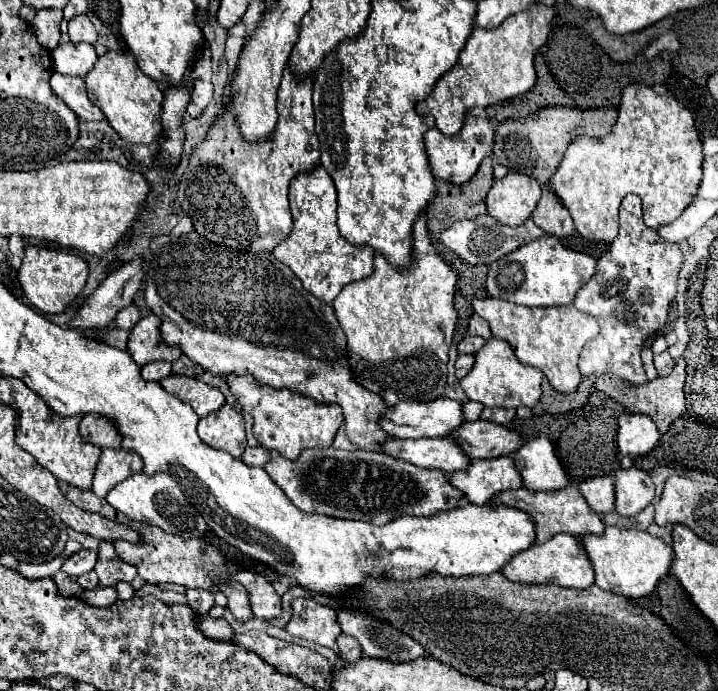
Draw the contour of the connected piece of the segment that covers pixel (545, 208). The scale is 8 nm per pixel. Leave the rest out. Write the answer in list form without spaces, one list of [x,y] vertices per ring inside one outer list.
[[[548,186],[542,188],[542,198],[538,200],[536,210],[532,212],[532,220],[546,234],[552,234],[552,236],[564,238],[574,232],[574,224],[568,210],[564,208],[564,204],[560,204],[560,198],[556,198],[552,190],[548,190]]]

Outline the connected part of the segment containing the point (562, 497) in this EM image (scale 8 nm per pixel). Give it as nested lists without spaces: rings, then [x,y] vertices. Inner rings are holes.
[[[566,486],[564,490],[556,490],[556,492],[538,492],[538,490],[520,488],[520,490],[498,494],[492,500],[492,504],[506,504],[506,506],[514,506],[528,512],[536,524],[536,543],[538,544],[544,543],[558,533],[569,533],[574,536],[580,536],[580,534],[602,536],[604,526],[606,526],[604,516],[594,512],[584,500],[584,496],[580,496],[578,488],[574,486]]]

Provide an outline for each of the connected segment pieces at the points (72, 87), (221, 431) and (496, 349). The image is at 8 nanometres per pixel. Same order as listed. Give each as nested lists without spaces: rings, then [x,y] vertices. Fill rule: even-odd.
[[[52,72],[50,86],[74,110],[74,114],[80,120],[102,120],[104,118],[102,110],[90,102],[86,94],[86,84],[82,78]]]
[[[224,404],[220,410],[202,418],[198,422],[198,436],[204,444],[230,452],[236,458],[240,458],[246,448],[244,418],[230,404]]]
[[[490,338],[486,346],[476,354],[474,368],[466,378],[460,380],[460,386],[468,400],[482,402],[484,406],[498,406],[498,408],[518,408],[518,406],[528,406],[532,408],[540,400],[540,384],[542,384],[542,372],[538,368],[532,368],[528,364],[522,364],[510,344],[506,340]]]

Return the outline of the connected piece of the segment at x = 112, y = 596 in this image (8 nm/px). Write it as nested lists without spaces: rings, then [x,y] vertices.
[[[96,586],[94,590],[84,590],[82,596],[80,596],[84,602],[92,604],[92,606],[110,606],[118,600],[118,594],[116,590],[112,588],[102,588],[102,586]]]

